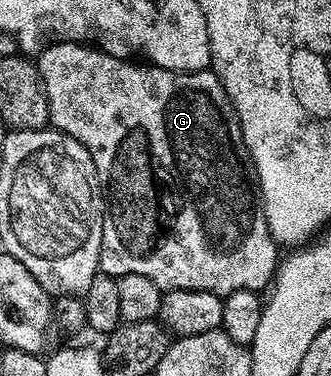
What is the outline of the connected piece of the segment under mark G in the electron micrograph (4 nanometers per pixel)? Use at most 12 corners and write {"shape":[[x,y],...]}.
{"shape":[[35,59],[97,166],[100,270],[264,292],[279,266],[212,70]]}

